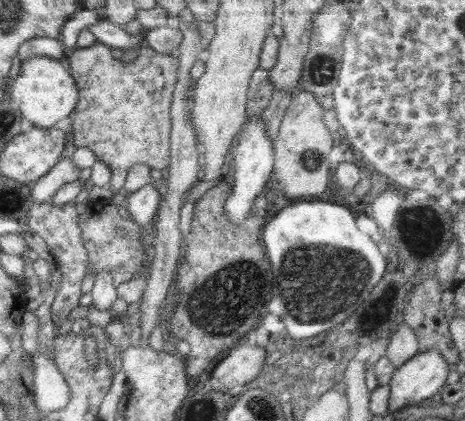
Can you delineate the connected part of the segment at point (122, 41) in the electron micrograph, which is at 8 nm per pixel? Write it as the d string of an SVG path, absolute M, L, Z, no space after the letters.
M102 19L88 29L95 35L97 43L104 44L109 48L118 48L123 52L139 51L143 46L143 33L129 34L122 25L113 24L111 21Z

